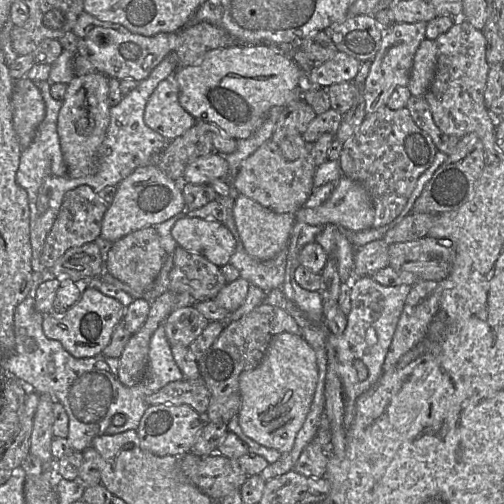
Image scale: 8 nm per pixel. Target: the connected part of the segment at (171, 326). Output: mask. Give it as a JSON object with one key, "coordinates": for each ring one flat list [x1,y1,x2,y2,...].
{"coordinates":[[193,305,172,310,165,319,165,333,170,345,189,345,210,321]]}

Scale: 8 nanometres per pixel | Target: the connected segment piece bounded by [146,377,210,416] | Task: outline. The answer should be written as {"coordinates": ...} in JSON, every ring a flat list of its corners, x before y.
{"coordinates":[[202,377,194,380,181,379,166,384,146,398,149,406,182,405,192,407,201,416,205,416,209,406,209,390]]}

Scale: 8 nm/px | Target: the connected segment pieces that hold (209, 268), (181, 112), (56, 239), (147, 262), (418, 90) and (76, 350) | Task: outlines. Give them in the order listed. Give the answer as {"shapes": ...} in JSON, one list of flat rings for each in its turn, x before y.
{"shapes":[[[177,246,169,273,169,289,174,294,189,293,196,301,214,299,227,284,221,268,205,257]],[[173,79,161,81,149,97,144,122,168,141,182,135,196,119,180,104,178,88]],[[81,185,66,192,55,222,44,243,40,257,44,268,50,270,68,249,94,242,100,236,102,219,107,207,108,205,88,185]],[[148,226,130,232,111,244,105,257,105,272,136,292,146,292,156,280,164,261,165,251,161,246,157,229]],[[424,39,415,55,408,88,413,96,424,96,434,79,438,59,436,40]],[[88,287,65,311,43,314,43,333,47,338,59,341,75,358,94,357,109,344,115,327,123,319,125,308,118,300,102,294,93,287]]]}

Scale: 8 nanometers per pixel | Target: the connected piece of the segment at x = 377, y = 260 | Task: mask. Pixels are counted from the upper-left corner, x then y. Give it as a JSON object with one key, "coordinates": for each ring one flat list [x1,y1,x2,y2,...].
{"coordinates":[[378,239,356,248,353,275,355,277,372,276,378,270,389,265,389,244]]}

